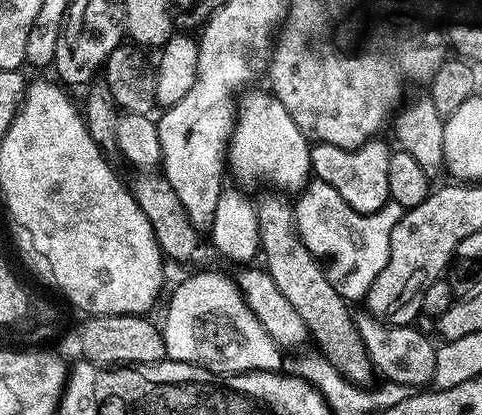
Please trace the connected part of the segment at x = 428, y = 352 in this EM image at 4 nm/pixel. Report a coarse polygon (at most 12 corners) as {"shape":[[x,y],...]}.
{"shape":[[356,322],[385,380],[432,385],[438,345],[417,326]]}

